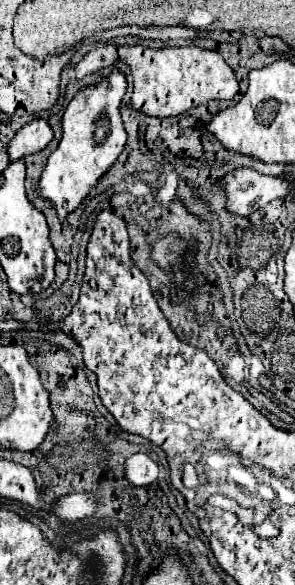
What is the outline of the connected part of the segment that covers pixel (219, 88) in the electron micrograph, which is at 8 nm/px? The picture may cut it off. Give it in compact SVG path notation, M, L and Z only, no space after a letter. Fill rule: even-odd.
M136 44L126 46L100 46L88 52L76 66L76 78L114 66L118 60L126 62L134 76L134 92L132 92L132 108L140 110L148 116L168 118L178 116L198 104L210 100L232 100L238 94L238 80L234 78L232 68L222 60L222 56L214 50L204 50L198 46L178 46L178 48L146 48Z

